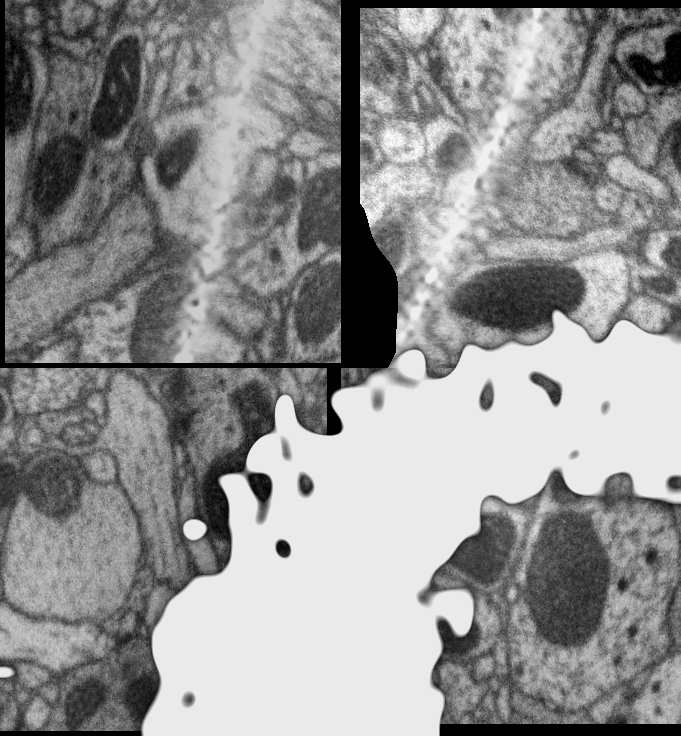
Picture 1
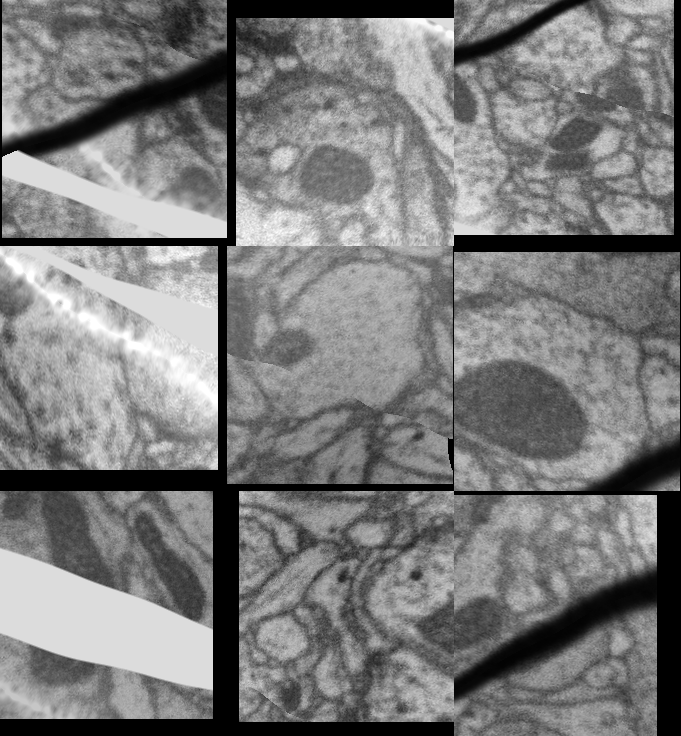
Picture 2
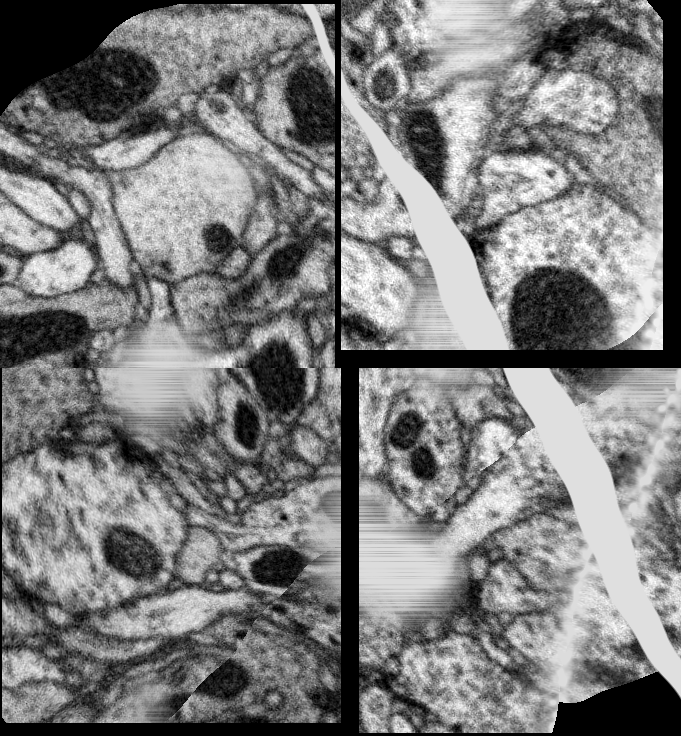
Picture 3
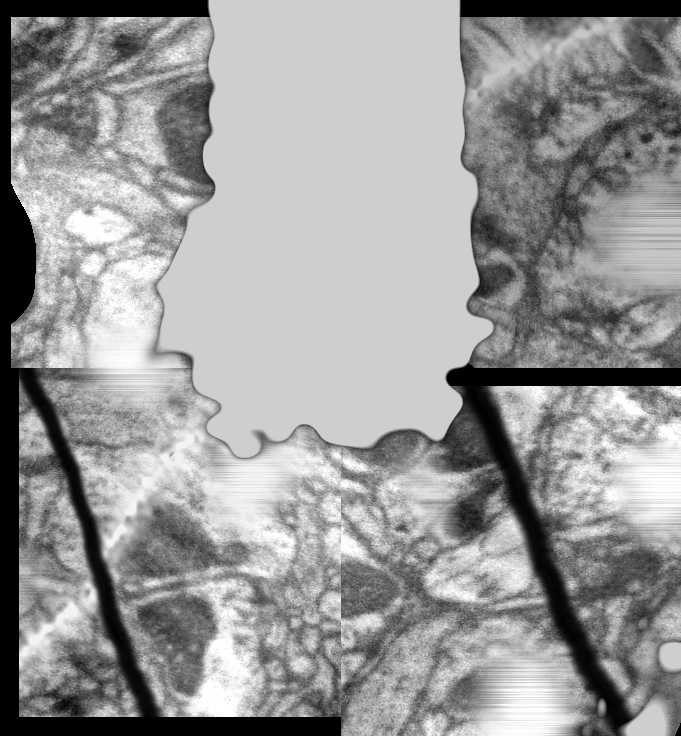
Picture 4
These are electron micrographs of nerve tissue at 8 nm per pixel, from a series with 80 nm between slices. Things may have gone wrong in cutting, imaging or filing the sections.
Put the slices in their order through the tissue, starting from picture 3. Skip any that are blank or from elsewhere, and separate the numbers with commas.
3, 2, 4, 1

